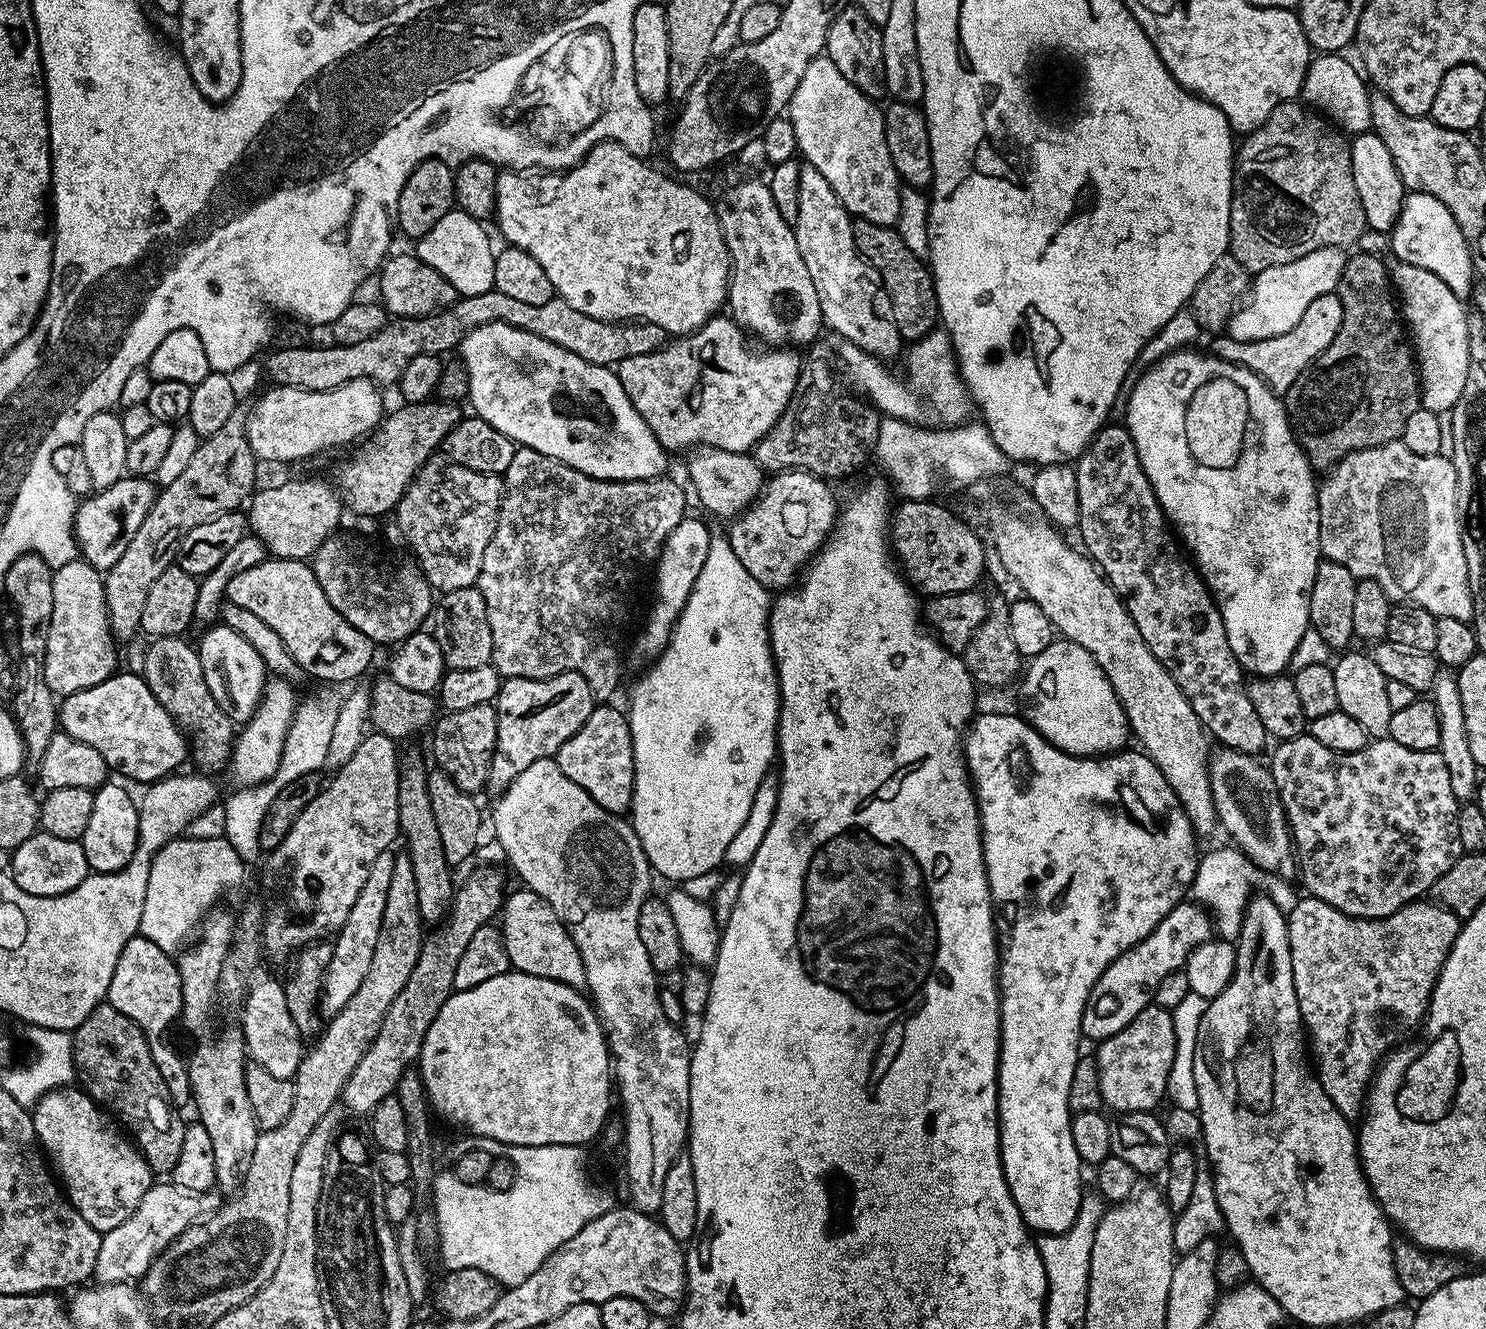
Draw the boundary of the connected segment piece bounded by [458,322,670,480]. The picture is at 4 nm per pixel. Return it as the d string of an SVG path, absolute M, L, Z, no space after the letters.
M490 322L470 330L459 346L458 356L468 367L471 411L509 436L513 444L538 450L599 480L655 480L667 473L669 453L654 438L650 426L642 422L642 414L626 398L626 390L622 390L622 382L611 367L586 362L586 358L578 358L578 354L506 322Z

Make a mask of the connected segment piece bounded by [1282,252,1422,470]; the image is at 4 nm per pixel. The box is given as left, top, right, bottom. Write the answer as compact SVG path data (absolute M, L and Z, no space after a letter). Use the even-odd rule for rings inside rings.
M1360 252L1357 256L1349 255L1344 262L1344 279L1338 295L1344 309L1342 326L1338 326L1334 342L1326 346L1323 354L1282 396L1292 431L1308 456L1308 463L1316 470L1331 469L1348 452L1399 441L1404 435L1410 414L1422 407L1418 365L1414 349L1406 335L1401 309L1394 299L1389 265L1384 265L1378 257L1371 256L1368 252Z

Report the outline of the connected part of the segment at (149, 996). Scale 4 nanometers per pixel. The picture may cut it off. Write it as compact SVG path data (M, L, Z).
M132 936L118 958L118 966L114 966L114 978L110 978L106 1000L114 1006L114 1010L122 1010L122 1014L135 1022L145 1036L152 1038L148 1041L150 1054L154 1058L154 1066L158 1066L158 1074L162 1074L169 1101L176 1106L189 1103L192 1100L192 1087L185 1057L180 1057L166 1041L155 1040L155 1036L167 1030L168 1024L179 1021L182 1016L182 978L177 961L145 936Z

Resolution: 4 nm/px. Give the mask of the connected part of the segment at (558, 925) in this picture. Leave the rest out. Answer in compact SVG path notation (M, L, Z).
M519 890L507 897L502 905L502 931L508 951L508 963L517 972L529 972L542 978L569 984L574 989L585 987L584 963L568 927L538 893Z

